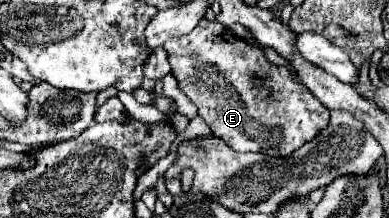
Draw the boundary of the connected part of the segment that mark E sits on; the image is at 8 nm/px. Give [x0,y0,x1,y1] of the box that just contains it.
[163,19,329,157]

